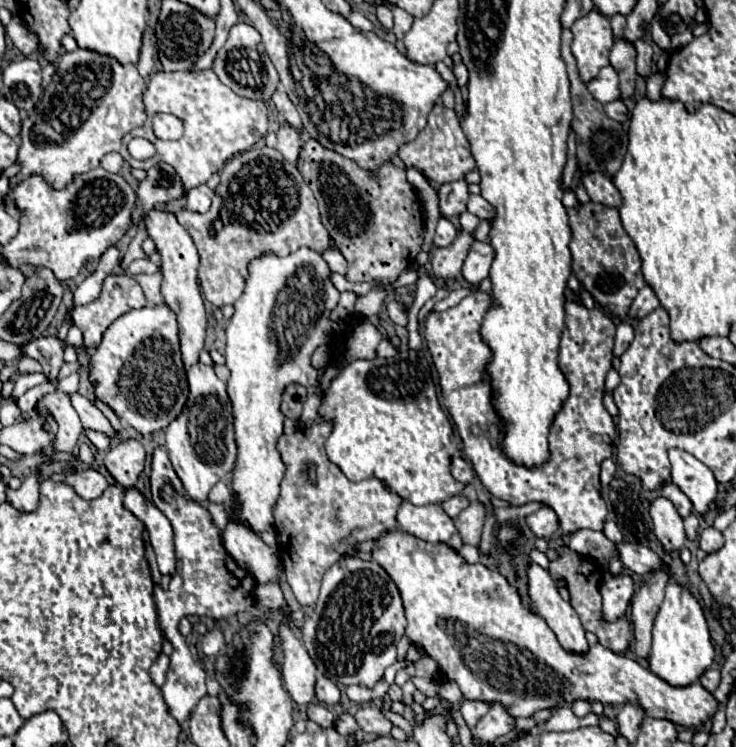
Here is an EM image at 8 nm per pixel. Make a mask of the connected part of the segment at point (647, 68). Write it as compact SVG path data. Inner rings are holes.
M637 40L633 44L637 48L637 72L639 72L639 76L647 78L647 76L651 76L651 54L653 54L653 50L643 40Z

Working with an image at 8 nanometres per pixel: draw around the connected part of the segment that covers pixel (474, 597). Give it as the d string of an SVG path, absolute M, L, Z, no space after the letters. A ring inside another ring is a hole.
M401 530L383 534L375 540L375 544L373 560L385 568L403 596L409 622L405 634L439 662L441 674L455 680L467 700L483 700L489 704L501 702L515 718L531 716L543 708L571 706L571 702L579 698L589 702L599 700L607 704L633 704L649 718L671 720L673 724L681 724L691 730L703 726L717 712L719 702L699 682L685 688L669 686L651 670L643 668L637 660L615 654L601 644L591 646L587 654L565 652L545 620L525 608L517 590L497 570L489 570L483 564L467 564L459 552L445 544L429 544Z

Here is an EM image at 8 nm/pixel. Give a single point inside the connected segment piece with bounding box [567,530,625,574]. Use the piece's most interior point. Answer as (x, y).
(589, 543)

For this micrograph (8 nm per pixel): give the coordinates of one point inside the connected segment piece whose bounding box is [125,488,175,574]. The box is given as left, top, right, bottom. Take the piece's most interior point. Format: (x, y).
(160, 530)

